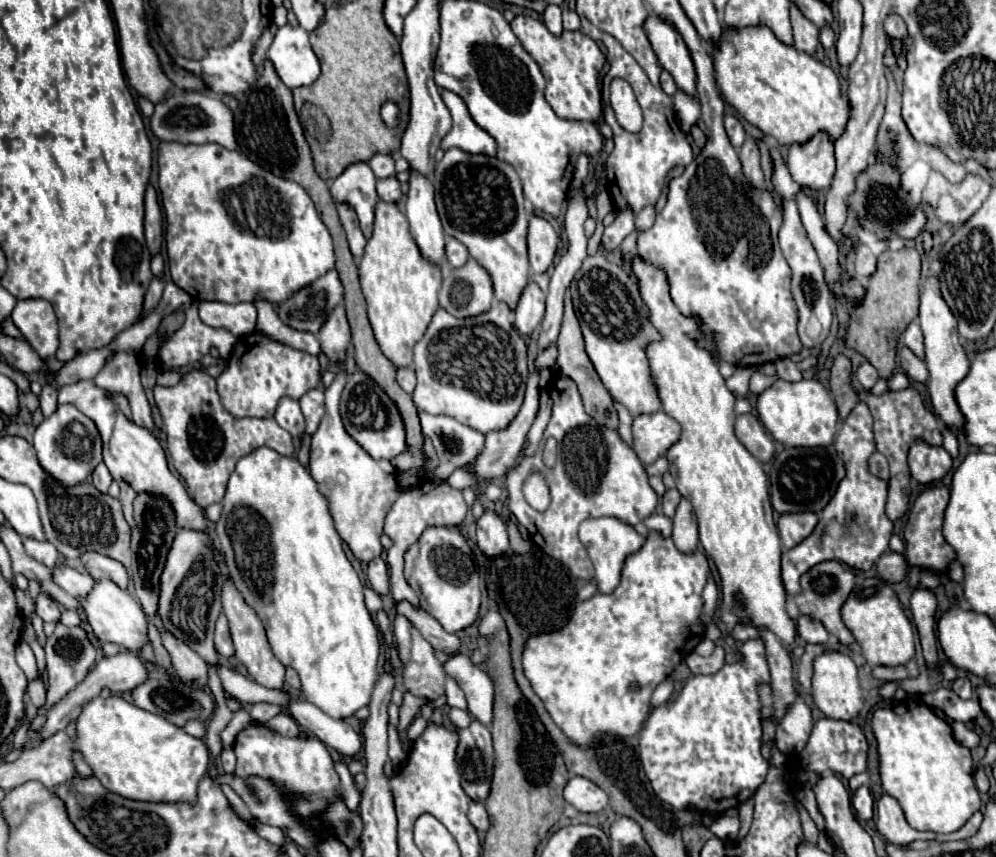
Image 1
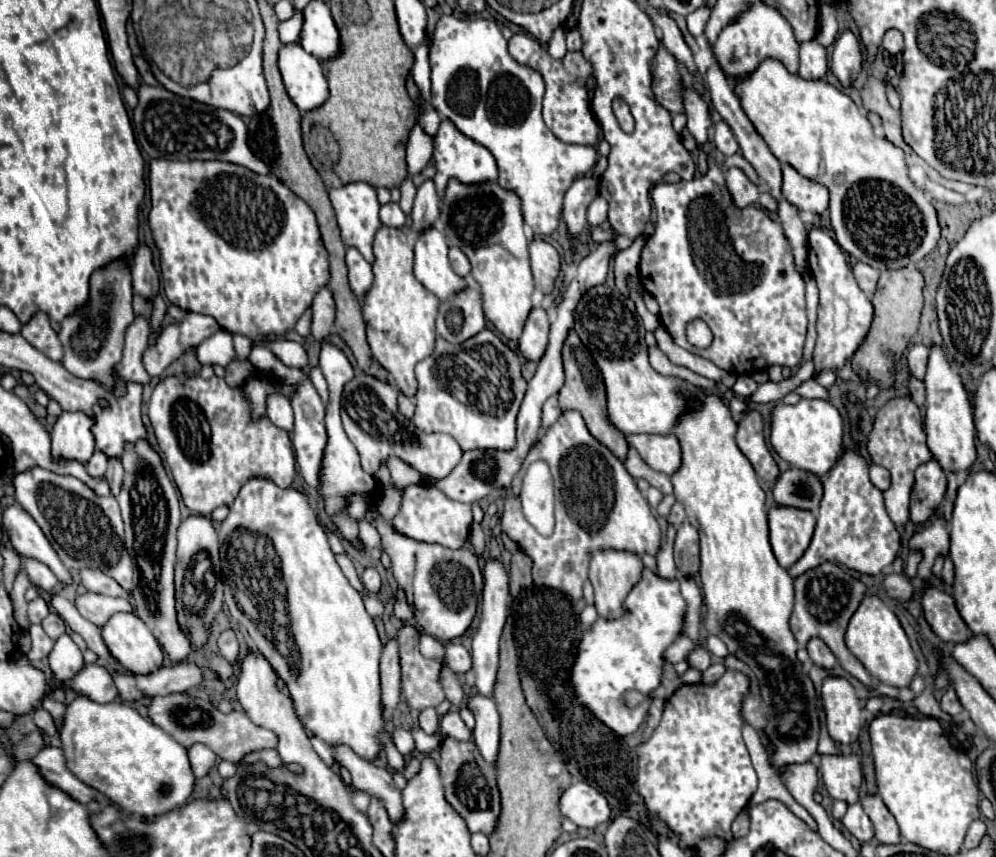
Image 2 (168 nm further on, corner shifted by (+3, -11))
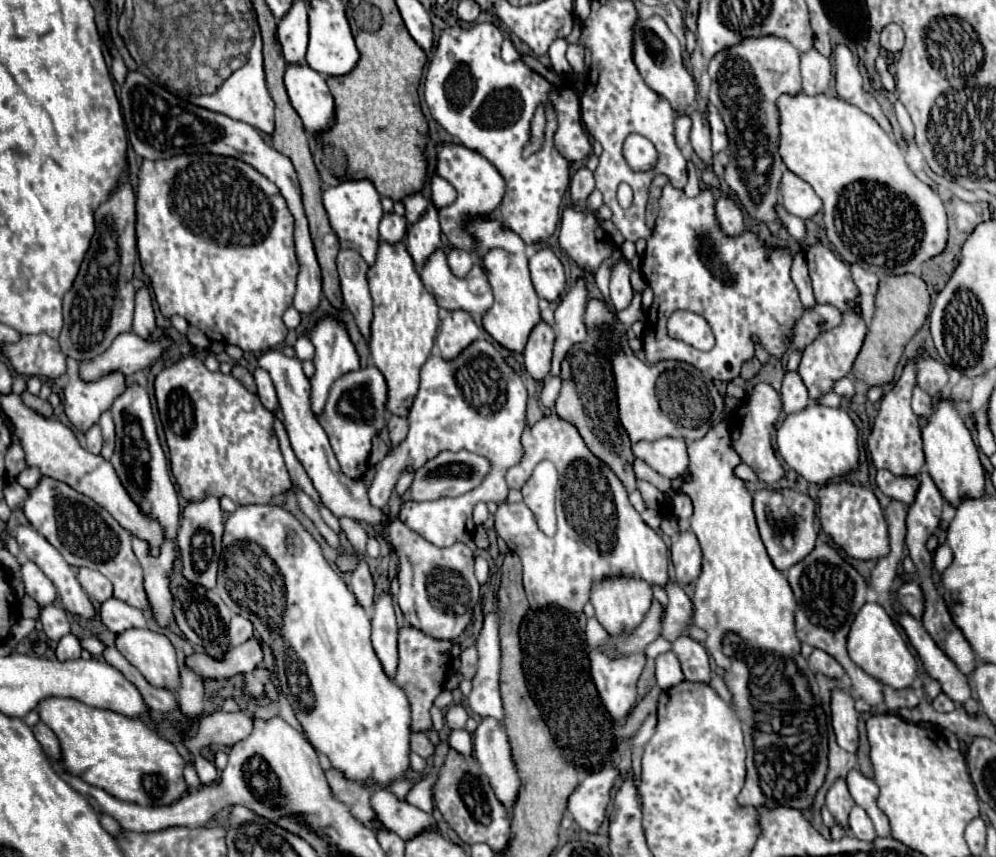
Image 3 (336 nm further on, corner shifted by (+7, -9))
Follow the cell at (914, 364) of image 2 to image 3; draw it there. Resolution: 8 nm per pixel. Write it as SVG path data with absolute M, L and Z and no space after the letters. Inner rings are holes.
M925 355L917 361L917 385L925 389L933 399L941 395L947 385L947 371L941 361L935 361L931 355Z

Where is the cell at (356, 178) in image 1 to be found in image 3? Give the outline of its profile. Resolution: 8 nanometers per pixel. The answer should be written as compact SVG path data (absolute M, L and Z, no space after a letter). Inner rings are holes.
M367 179L361 181L345 181L339 183L337 187L329 187L323 191L323 205L329 215L331 227L339 237L341 249L353 249L357 251L369 265L375 263L377 255L377 245L379 245L379 221L383 217L383 207L381 207L381 197L373 183Z

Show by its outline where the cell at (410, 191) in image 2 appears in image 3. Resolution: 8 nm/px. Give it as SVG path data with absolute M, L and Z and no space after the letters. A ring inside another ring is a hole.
M411 193L403 199L403 205L405 205L405 219L409 223L415 223L427 207L427 199L421 193Z

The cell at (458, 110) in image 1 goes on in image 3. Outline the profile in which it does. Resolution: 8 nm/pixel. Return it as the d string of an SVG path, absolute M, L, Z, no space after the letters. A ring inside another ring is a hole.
M437 143L437 175L443 177L445 181L449 181L455 191L457 191L457 199L439 209L439 221L441 221L441 231L447 235L447 239L451 241L453 247L465 249L469 253L473 253L473 239L463 233L463 221L475 215L489 215L493 213L501 199L503 199L503 191L505 191L505 181L501 177L501 173L497 171L497 167L493 167L483 155L479 155L477 151L459 145L459 143Z

